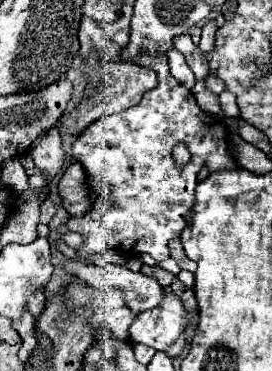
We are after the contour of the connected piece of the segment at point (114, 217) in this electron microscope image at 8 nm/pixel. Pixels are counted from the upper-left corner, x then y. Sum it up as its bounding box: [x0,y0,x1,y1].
[66,55,236,261]

